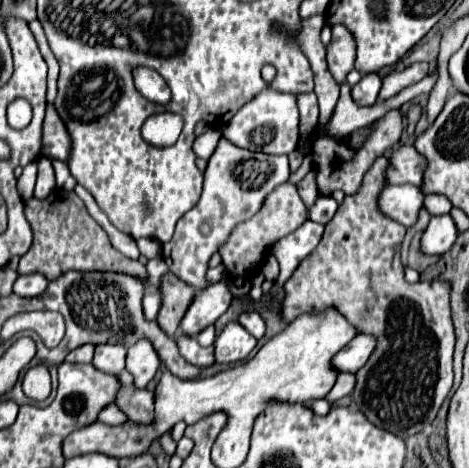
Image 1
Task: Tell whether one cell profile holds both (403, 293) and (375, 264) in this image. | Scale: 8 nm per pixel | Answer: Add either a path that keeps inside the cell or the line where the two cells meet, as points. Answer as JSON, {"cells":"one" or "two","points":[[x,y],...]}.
{"cells":"one","points":[[380,286]]}

